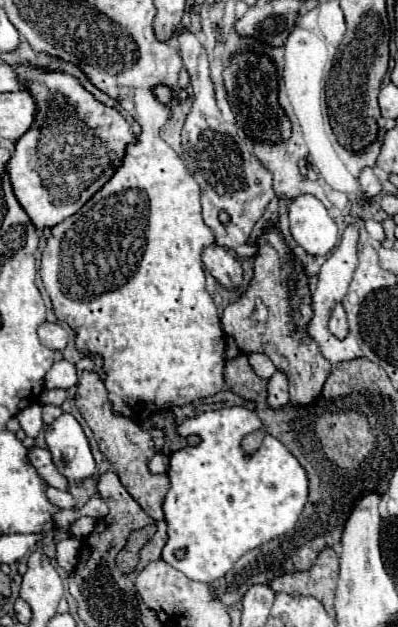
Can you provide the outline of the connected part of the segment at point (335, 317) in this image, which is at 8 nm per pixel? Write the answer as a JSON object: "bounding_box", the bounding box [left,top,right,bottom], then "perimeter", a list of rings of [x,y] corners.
{"bounding_box":[327,303,349,339],"perimeter":[[[341,303],[335,305],[335,309],[333,309],[331,317],[329,317],[327,329],[329,329],[337,339],[345,339],[345,337],[347,337],[347,333],[349,333],[349,329],[347,329],[347,315],[345,315],[345,309],[343,309]]]}

